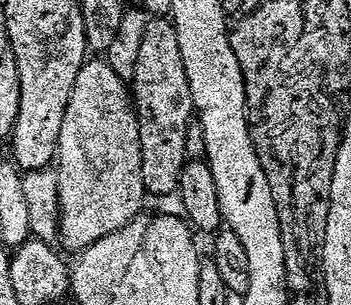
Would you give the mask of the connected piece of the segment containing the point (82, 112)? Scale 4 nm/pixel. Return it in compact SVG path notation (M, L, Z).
M87 59L82 62L80 67L80 75L76 75L76 83L72 83L72 95L68 95L68 107L64 107L64 123L60 123L60 135L58 139L58 151L56 154L56 172L58 175L58 231L57 236L60 241L63 241L68 248L74 249L73 251L81 251L87 249L92 243L96 243L96 239L104 239L104 235L108 235L112 231L116 231L120 226L126 225L134 217L139 216L143 212L141 205L141 197L147 193L144 183L142 182L142 176L140 175L140 127L138 126L138 120L136 119L136 111L134 110L134 103L132 100L131 90L128 88L127 82L120 79L120 75L116 75L116 71L112 71L112 67L108 67L108 63L105 59Z

